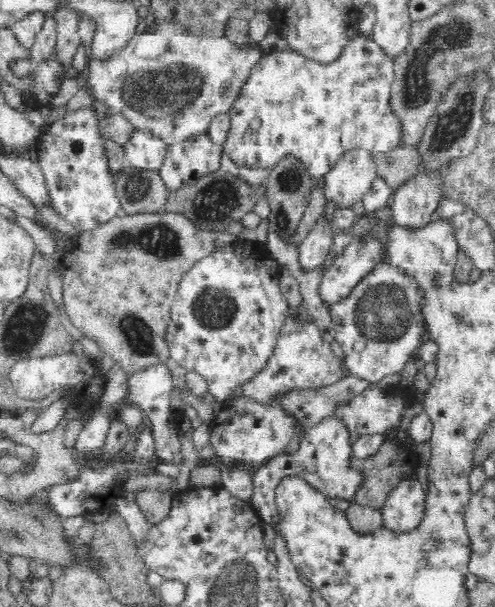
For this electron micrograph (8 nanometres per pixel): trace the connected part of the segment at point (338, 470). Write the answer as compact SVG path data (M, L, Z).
M336 415L325 417L307 431L300 440L299 448L290 454L281 454L270 458L254 471L253 494L250 505L254 513L265 523L277 523L275 507L275 486L284 475L297 475L321 491L327 501L343 512L353 503L355 492L361 484L361 473L349 467L352 457L353 436L347 426Z

